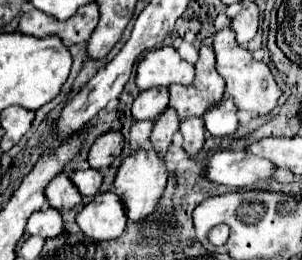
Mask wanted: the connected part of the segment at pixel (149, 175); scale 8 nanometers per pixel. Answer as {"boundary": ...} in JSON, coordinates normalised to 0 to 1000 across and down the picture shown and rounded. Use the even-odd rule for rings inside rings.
{"boundary":[[[457,573],[437,596],[404,612],[391,665],[384,665],[384,688],[377,688],[377,735],[404,765],[417,819],[424,819],[424,842],[470,858],[470,850],[490,842],[490,827],[503,827],[517,812],[517,781],[523,781],[530,750],[543,742],[550,688],[556,688],[550,635],[517,596],[510,573]]]}

